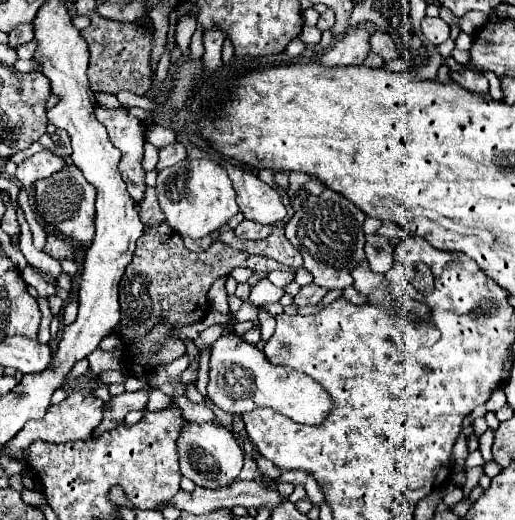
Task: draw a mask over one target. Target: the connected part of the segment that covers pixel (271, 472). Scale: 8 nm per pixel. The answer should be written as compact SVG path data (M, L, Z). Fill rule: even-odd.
M262 455L258 457L258 469L260 469L260 473L264 475L264 477L268 477L268 479L278 479L280 477L280 469L276 467L276 465L272 465L272 461L268 461L268 459L264 459Z

